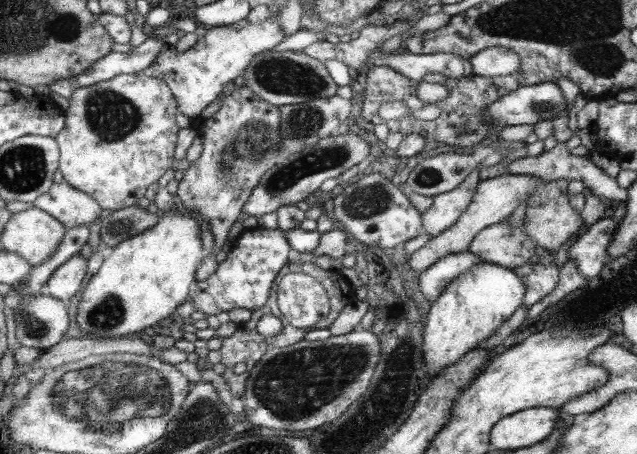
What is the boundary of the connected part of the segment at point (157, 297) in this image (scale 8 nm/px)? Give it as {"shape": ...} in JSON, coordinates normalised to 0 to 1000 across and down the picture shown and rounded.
{"shape":[[[279,454],[273,465],[259,467],[245,500],[184,537],[133,630],[121,676],[124,720],[143,742],[182,744],[215,733],[234,716],[243,718],[246,707],[268,694],[294,659],[297,628],[306,619],[306,597],[320,573],[316,515],[316,496],[309,482]]]}

